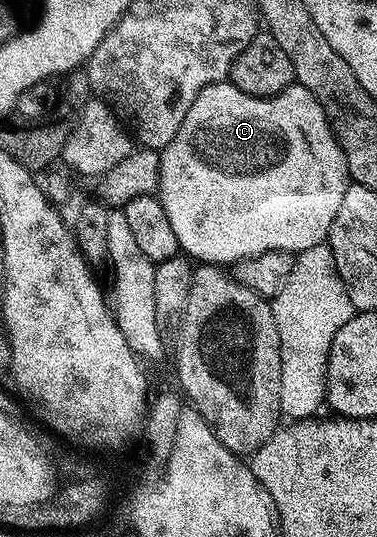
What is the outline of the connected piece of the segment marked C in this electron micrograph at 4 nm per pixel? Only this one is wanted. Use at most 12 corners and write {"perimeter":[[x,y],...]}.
{"perimeter":[[204,86],[160,149],[183,253],[327,243],[351,187],[312,90]]}

